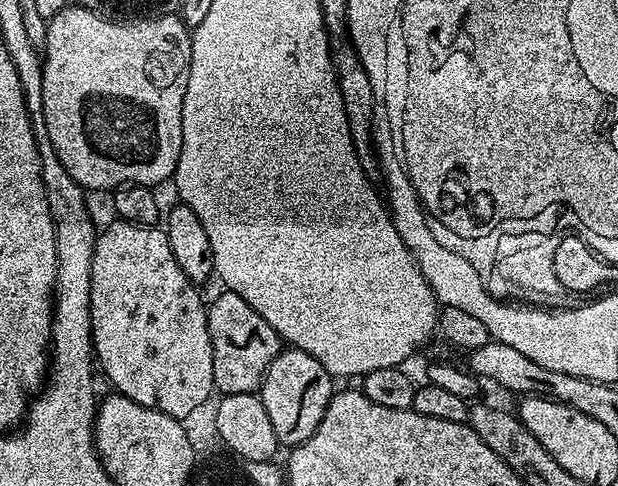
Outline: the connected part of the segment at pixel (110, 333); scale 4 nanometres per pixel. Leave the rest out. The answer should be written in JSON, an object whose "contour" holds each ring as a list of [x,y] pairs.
{"contour":[[[111,220],[111,225],[106,230],[99,232],[94,238],[94,254],[92,255],[92,291],[90,292],[90,318],[92,327],[90,334],[94,340],[94,356],[97,368],[111,381],[113,392],[121,393],[122,396],[132,399],[149,409],[160,411],[169,417],[187,419],[206,400],[210,393],[215,392],[214,376],[212,375],[212,339],[208,335],[208,319],[206,311],[207,302],[202,302],[202,297],[198,294],[199,286],[190,281],[180,271],[180,263],[176,263],[176,255],[172,255],[172,247],[168,247],[168,239],[161,228],[148,225],[133,225],[127,221]]]}

